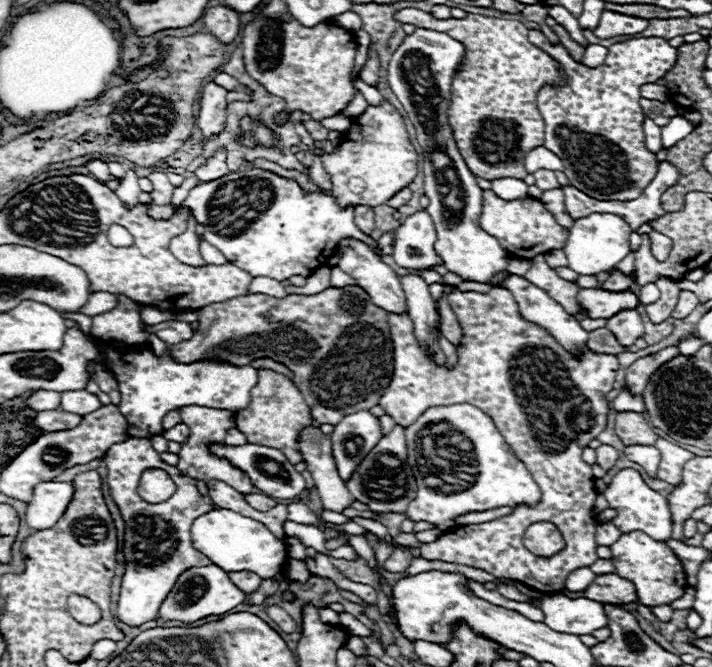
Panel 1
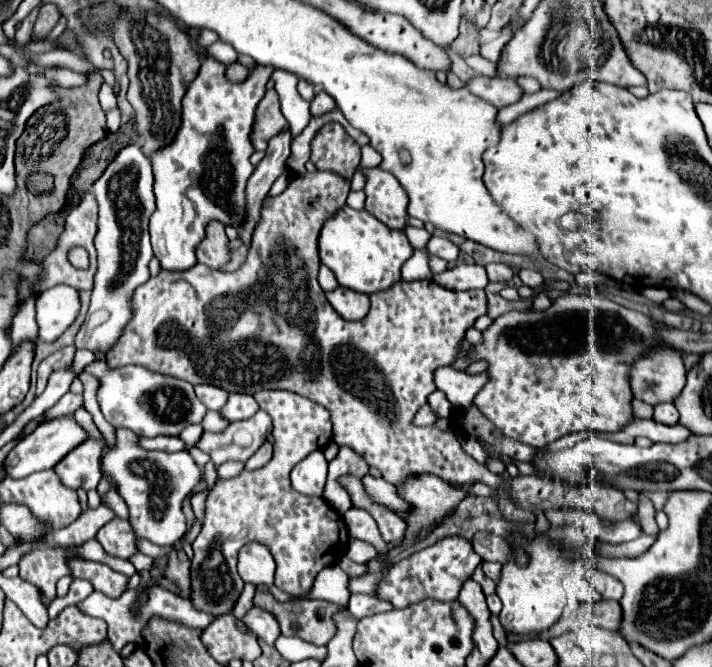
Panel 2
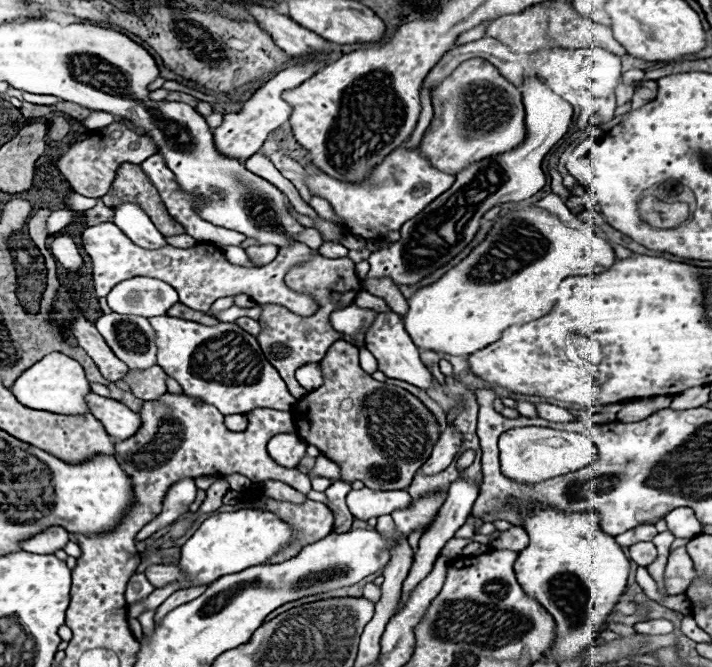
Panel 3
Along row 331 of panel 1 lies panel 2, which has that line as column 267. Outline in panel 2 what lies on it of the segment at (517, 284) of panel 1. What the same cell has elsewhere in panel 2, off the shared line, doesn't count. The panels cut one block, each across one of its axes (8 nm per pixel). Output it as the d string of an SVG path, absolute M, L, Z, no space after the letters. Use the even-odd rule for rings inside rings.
M250 542L246 546L240 548L238 554L238 574L242 576L244 582L252 582L252 584L266 584L269 591L279 602L294 600L294 597L283 591L278 591L274 582L274 570L276 570L276 562L272 552L258 542Z

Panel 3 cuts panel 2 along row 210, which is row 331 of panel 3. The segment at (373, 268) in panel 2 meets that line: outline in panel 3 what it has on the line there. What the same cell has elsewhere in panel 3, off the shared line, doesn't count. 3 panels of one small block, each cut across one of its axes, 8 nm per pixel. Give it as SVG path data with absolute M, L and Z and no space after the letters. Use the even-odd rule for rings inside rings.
M352 302L350 306L338 308L336 312L332 312L332 314L330 314L330 324L332 324L332 328L336 328L336 330L342 334L342 338L344 338L346 342L362 348L362 346L354 340L354 336L356 336L358 332L366 334L366 328L370 328L370 324L372 324L372 320L374 320L376 314L378 314L378 312L368 310L368 308L358 308L356 302Z

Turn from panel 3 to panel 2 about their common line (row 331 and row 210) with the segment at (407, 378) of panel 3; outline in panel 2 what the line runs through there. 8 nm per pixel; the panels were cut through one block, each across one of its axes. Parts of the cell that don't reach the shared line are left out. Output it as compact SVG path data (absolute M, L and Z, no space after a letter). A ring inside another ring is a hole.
M362 168L366 178L366 210L394 230L406 226L406 190L390 176L390 172L378 168Z

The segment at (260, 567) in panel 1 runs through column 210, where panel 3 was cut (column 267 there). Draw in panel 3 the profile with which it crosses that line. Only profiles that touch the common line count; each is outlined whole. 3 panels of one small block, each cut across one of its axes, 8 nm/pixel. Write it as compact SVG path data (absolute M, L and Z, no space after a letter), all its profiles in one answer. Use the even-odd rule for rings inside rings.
M234 510L210 516L192 534L192 538L182 546L182 556L178 566L186 572L196 586L210 584L220 576L242 572L244 568L266 564L270 556L276 556L290 540L296 540L296 532L286 520L278 518L274 512L262 510Z

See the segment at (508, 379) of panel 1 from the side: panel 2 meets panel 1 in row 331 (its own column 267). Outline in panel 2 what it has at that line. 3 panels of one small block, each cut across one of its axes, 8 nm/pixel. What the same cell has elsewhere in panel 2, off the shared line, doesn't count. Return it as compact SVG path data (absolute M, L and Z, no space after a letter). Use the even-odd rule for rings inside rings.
M262 390L254 394L256 402L272 418L273 455L262 468L246 470L234 478L218 480L206 498L206 516L196 536L190 568L190 602L196 610L214 618L230 614L242 594L236 558L244 542L258 540L270 548L276 558L276 588L288 594L302 594L312 588L316 574L344 556L348 532L344 518L328 510L320 496L304 496L292 490L290 470L306 454L322 450L332 438L332 422L326 408L288 390Z

